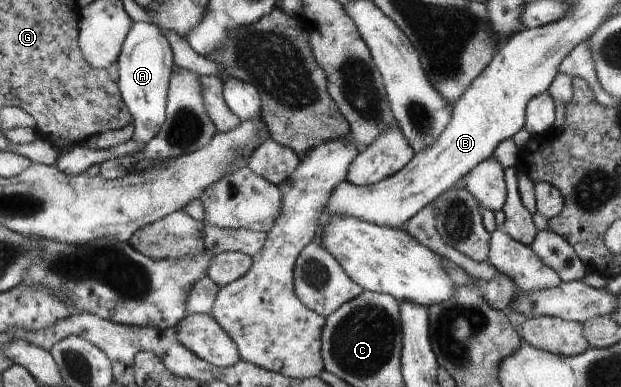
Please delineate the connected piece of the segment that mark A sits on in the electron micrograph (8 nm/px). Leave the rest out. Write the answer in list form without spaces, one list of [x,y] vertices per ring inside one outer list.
[[[133,22],[117,62],[120,66],[119,87],[124,102],[134,117],[133,140],[148,144],[156,138],[168,118],[167,100],[176,66],[171,42],[158,26],[151,22]]]

